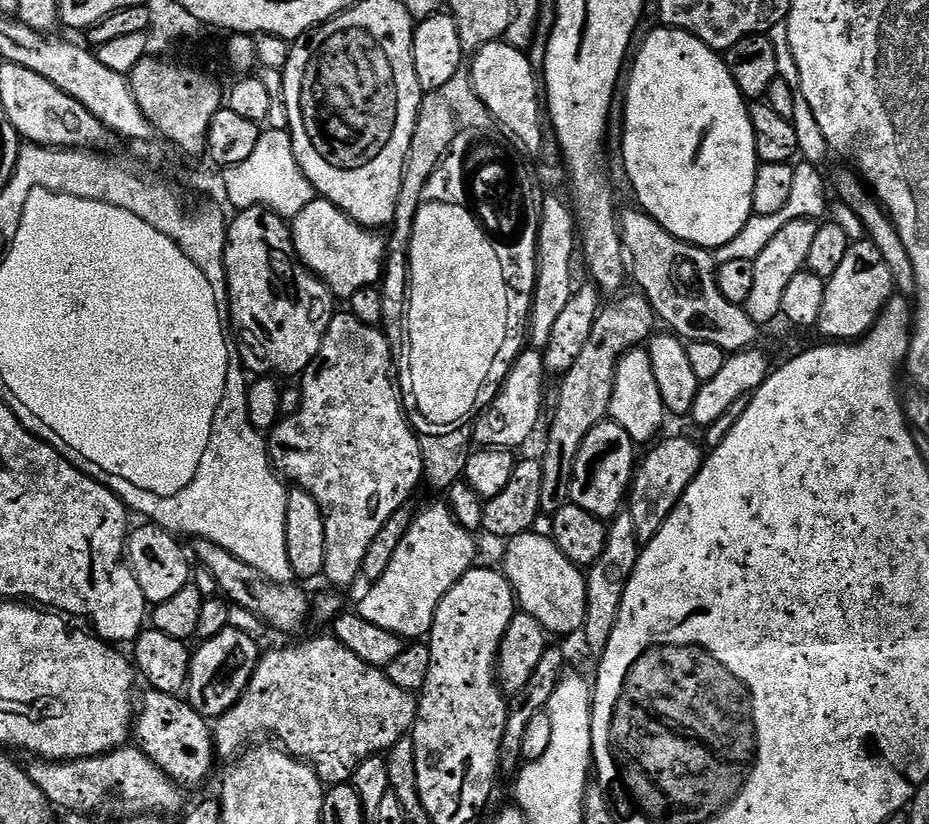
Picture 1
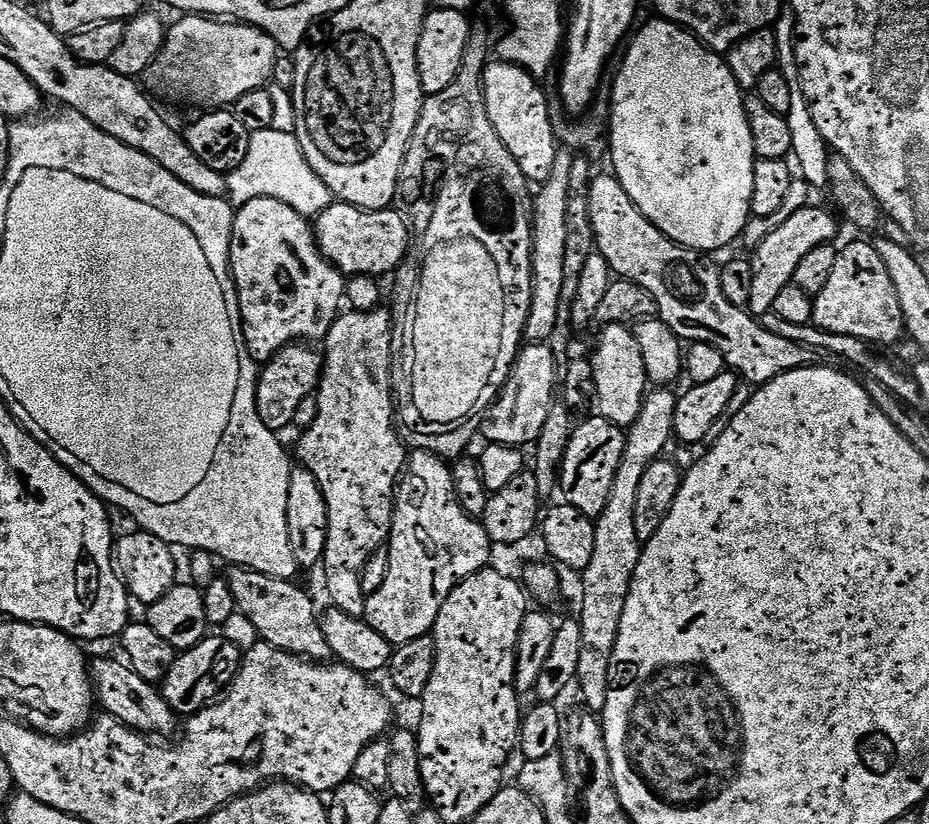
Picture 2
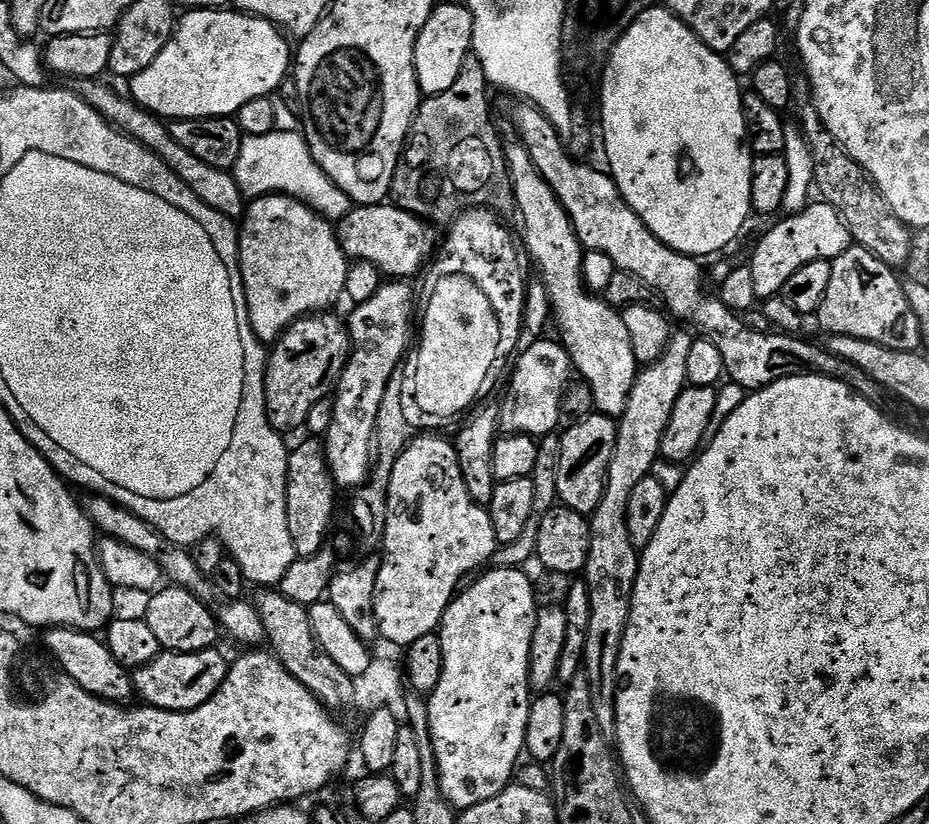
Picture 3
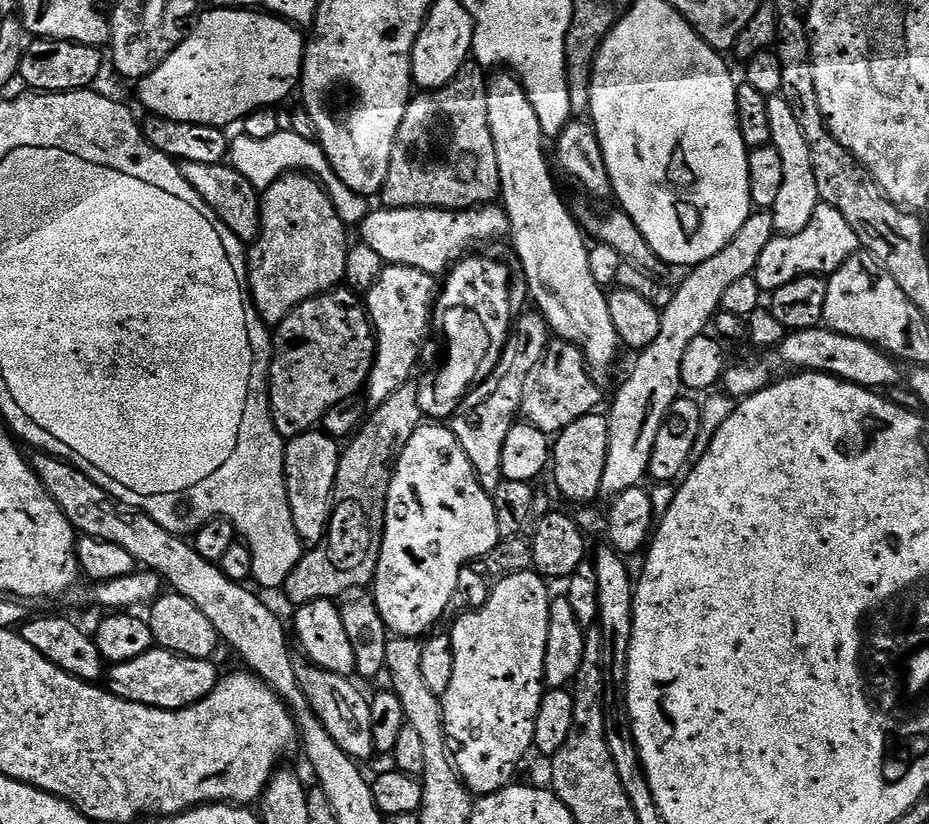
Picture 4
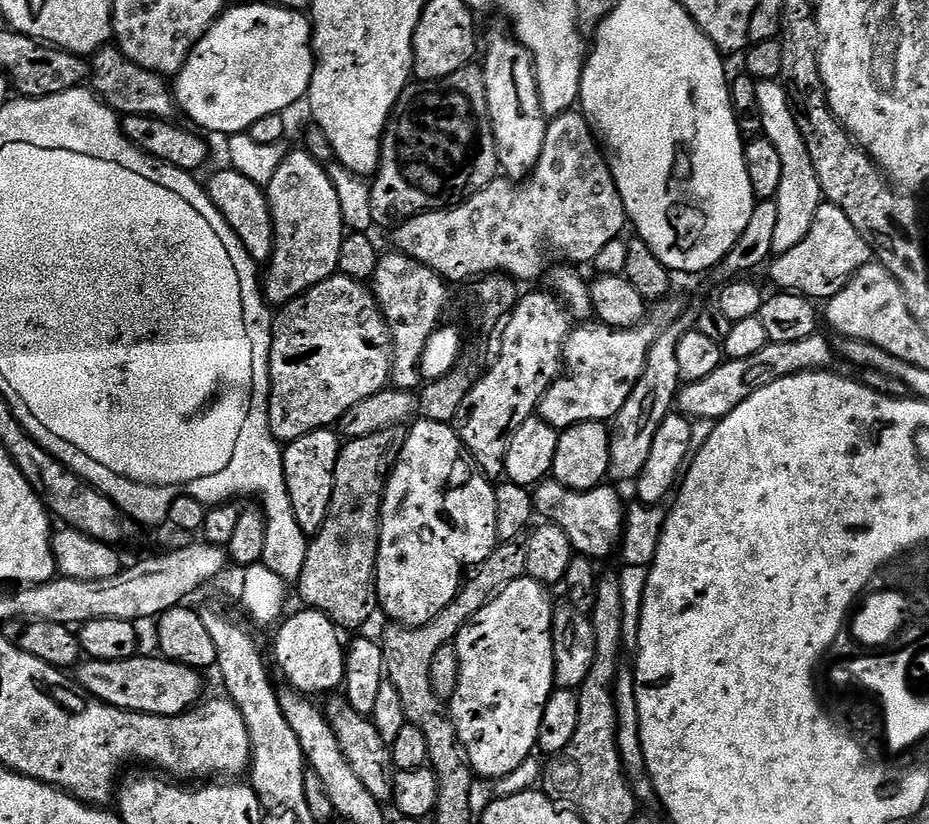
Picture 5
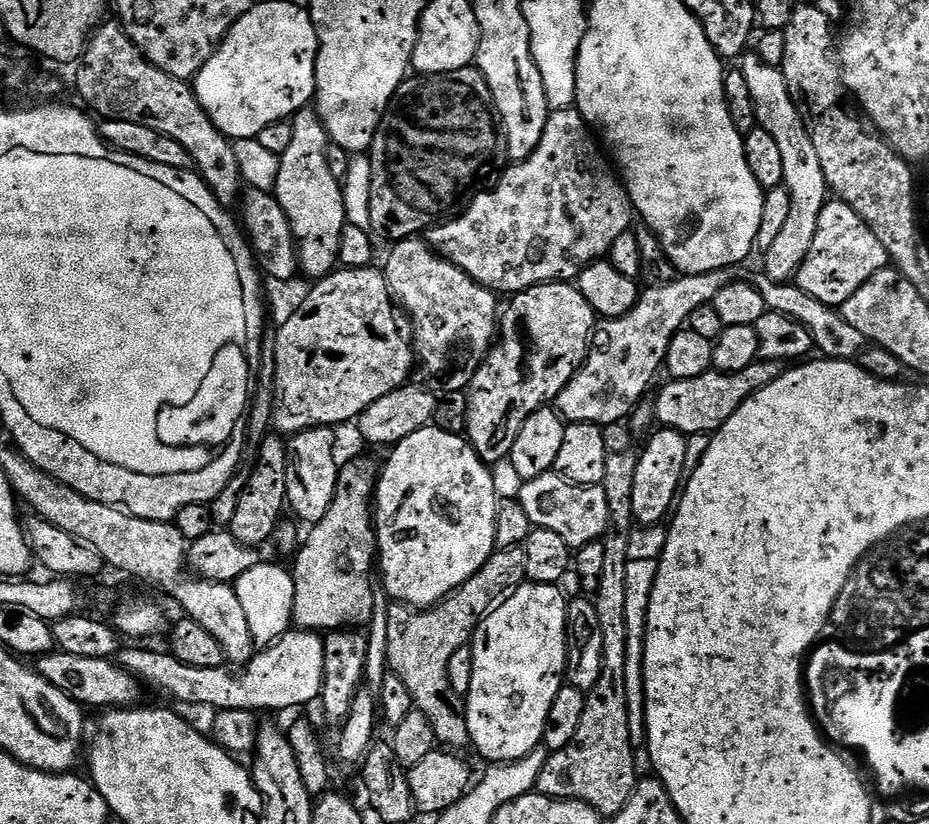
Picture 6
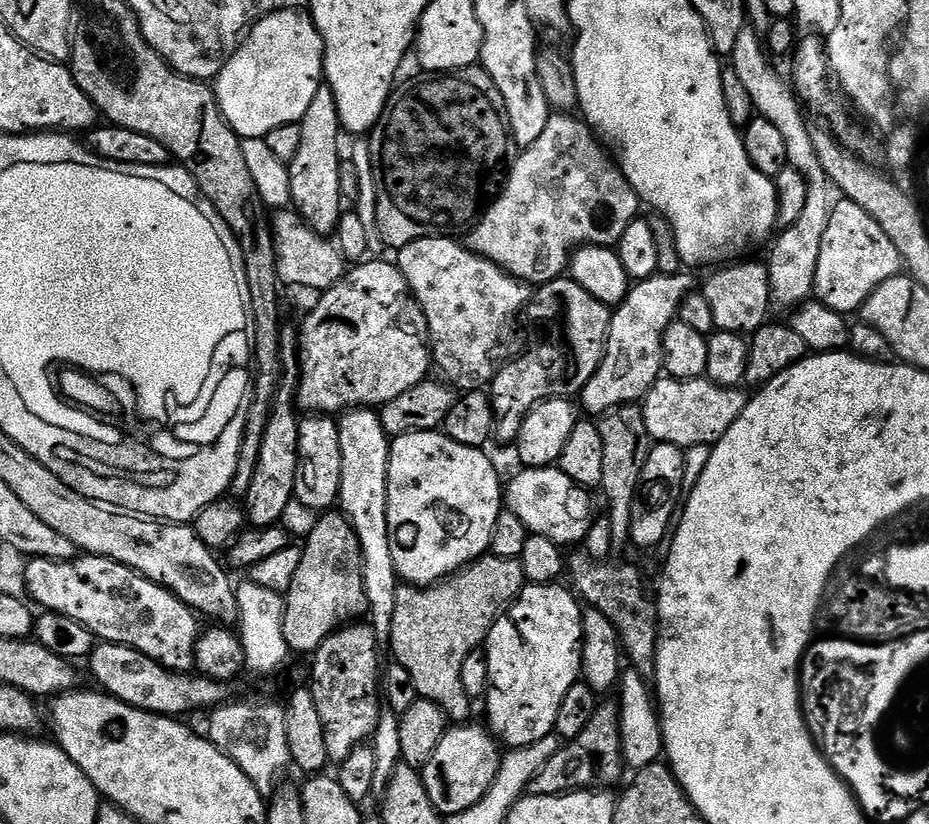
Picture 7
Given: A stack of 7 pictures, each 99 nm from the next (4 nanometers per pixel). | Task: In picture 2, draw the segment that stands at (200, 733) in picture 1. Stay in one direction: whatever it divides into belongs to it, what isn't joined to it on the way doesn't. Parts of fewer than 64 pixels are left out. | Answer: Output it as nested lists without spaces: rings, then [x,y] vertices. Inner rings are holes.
[[[123,659],[92,660],[90,675],[94,681],[94,696],[107,715],[141,734],[172,732],[176,728],[178,713],[168,705],[163,691],[157,685],[147,684]]]

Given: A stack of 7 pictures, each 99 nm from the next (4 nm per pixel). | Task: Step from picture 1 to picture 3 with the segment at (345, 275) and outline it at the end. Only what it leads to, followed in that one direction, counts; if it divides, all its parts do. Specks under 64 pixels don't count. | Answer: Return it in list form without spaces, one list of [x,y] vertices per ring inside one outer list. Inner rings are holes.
[[[391,202],[366,204],[353,207],[352,212],[339,221],[336,237],[349,261],[372,263],[388,278],[413,278],[419,274],[424,263],[424,267],[429,263],[438,244],[438,240],[428,233],[427,227],[429,225],[421,217]]]

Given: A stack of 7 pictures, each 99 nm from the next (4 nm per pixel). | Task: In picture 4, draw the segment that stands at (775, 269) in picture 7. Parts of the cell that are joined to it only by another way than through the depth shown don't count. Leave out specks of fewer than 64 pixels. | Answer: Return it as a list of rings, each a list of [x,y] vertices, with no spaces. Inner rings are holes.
[[[781,95],[769,99],[768,109],[771,145],[778,150],[778,155],[782,158],[782,187],[778,194],[778,202],[774,202],[770,211],[777,233],[789,236],[798,234],[798,230],[806,230],[814,210],[822,201],[818,194],[818,182],[814,182],[814,166],[810,166],[810,146],[806,146],[806,138],[802,138],[802,129],[794,119],[794,110],[790,110],[790,106]]]

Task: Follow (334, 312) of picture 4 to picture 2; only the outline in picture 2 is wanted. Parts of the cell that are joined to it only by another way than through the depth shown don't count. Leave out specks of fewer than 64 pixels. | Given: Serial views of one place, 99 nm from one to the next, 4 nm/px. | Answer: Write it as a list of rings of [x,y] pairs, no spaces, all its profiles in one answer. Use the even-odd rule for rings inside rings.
[[[297,342],[283,348],[276,353],[259,369],[256,378],[256,405],[258,406],[258,418],[272,432],[283,433],[283,428],[292,428],[296,412],[307,396],[317,391],[320,383],[320,369],[322,356],[312,346],[305,346]]]

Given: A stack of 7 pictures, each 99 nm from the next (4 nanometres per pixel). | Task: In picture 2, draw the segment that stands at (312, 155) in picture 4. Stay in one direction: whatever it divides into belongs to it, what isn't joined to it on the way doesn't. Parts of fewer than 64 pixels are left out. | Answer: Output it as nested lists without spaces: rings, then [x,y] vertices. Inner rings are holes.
[[[269,83],[268,93],[274,105],[274,122],[272,127],[261,132],[252,133],[250,150],[246,150],[246,158],[242,158],[242,166],[227,173],[227,199],[239,206],[246,202],[254,202],[254,198],[278,198],[278,202],[286,202],[298,214],[315,218],[322,214],[334,202],[330,186],[314,174],[310,162],[302,154],[302,146],[296,141],[296,115],[291,91]]]

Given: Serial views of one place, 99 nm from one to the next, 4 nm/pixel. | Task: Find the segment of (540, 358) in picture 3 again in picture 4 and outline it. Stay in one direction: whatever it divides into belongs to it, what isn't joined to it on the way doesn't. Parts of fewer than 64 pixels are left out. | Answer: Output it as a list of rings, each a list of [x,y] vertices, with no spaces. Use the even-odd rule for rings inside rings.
[[[553,343],[526,382],[526,390],[522,394],[520,416],[538,430],[558,434],[563,428],[570,426],[570,422],[578,422],[578,418],[593,415],[599,409],[596,407],[600,404],[600,388],[592,379],[594,379],[593,373],[585,364],[584,354],[580,349],[575,348],[573,344]]]

